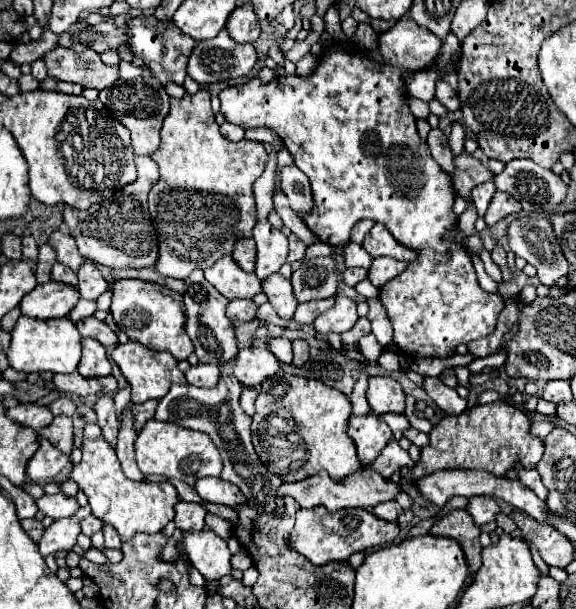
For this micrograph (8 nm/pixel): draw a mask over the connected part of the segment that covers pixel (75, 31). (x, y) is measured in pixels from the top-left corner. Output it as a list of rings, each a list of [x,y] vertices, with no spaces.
[[[76,22],[64,34],[60,34],[60,44],[72,46],[76,52],[82,52],[84,48],[104,52],[106,48],[116,48],[122,42],[126,44],[124,28],[118,30],[112,22],[102,22],[96,26],[84,26],[82,22]]]

